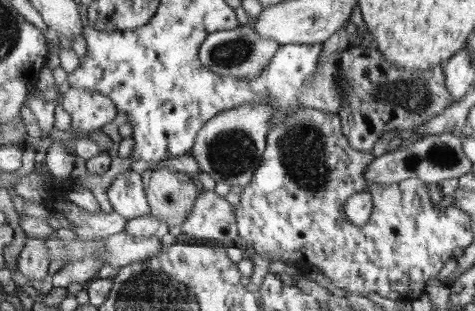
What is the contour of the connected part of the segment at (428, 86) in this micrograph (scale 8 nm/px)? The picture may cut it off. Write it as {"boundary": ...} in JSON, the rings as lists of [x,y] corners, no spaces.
{"boundary":[[[373,43],[369,47],[349,46],[339,58],[344,78],[352,90],[346,92],[347,104],[344,101],[340,109],[342,129],[356,150],[371,152],[383,133],[397,130],[407,134],[454,105],[444,74],[448,62],[428,71],[402,70],[386,60]]]}

